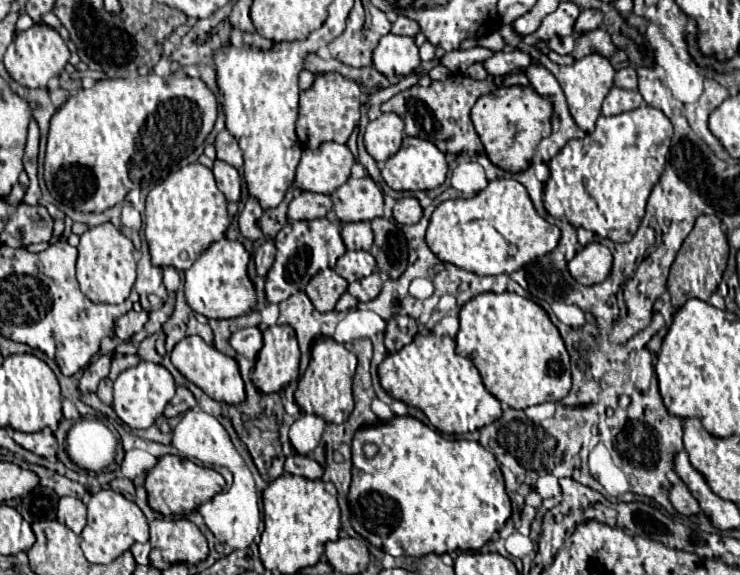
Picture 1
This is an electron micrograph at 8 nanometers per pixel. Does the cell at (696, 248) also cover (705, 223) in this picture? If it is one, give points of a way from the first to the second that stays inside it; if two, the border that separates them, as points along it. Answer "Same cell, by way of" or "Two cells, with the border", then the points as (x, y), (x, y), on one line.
Same cell, by way of (700, 236)

